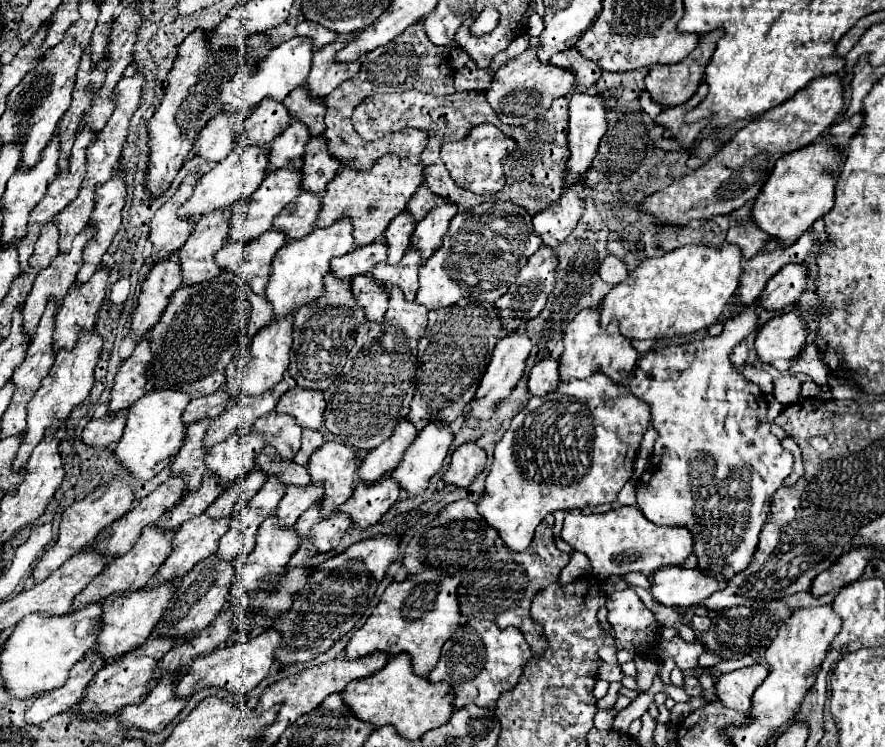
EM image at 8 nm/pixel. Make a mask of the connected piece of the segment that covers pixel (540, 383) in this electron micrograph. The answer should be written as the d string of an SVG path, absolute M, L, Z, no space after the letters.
M547 355L537 361L529 373L529 391L531 395L547 395L559 385L559 359Z

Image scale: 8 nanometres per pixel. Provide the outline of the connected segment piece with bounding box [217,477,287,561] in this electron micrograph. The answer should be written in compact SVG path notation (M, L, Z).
M267 477L265 485L257 491L257 495L241 509L239 515L233 517L229 531L219 541L217 557L237 559L241 555L249 555L255 547L255 533L259 525L265 521L269 513L273 513L285 493L285 483L279 477Z

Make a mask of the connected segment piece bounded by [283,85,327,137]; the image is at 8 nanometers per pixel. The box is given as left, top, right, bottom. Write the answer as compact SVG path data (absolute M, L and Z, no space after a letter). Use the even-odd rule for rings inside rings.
M305 85L295 87L283 101L283 105L309 127L309 133L315 135L323 135L325 133L325 113L327 113L327 105L325 99L311 97L309 89Z

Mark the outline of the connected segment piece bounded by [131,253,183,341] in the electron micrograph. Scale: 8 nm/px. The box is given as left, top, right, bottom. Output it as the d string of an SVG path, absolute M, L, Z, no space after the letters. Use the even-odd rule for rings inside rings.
M171 253L167 259L161 259L153 265L149 277L141 285L139 305L131 321L131 333L137 341L143 339L145 333L159 321L171 293L179 289L179 285L183 285L179 255Z

